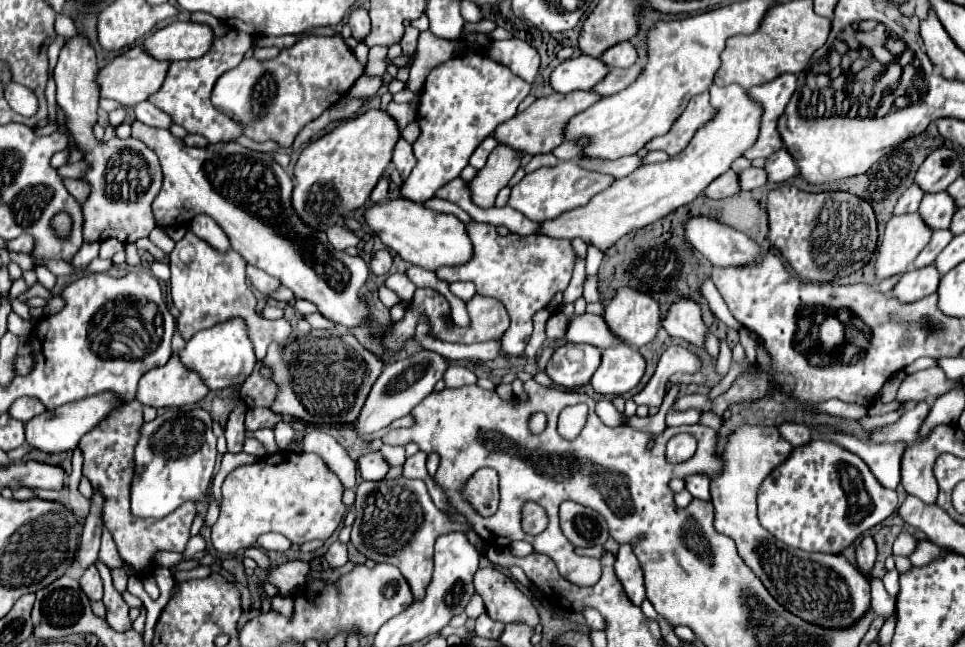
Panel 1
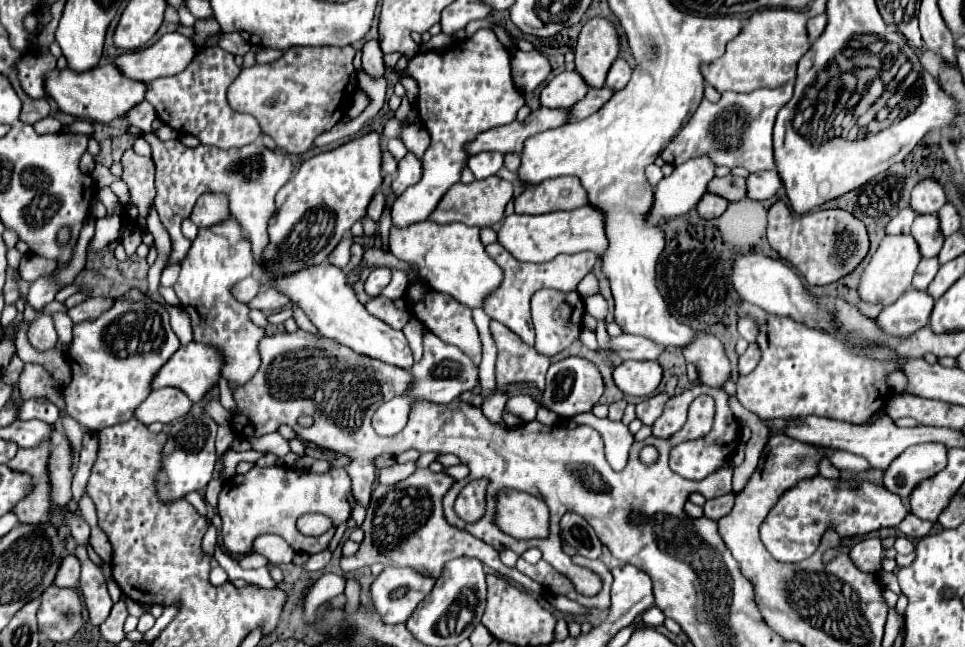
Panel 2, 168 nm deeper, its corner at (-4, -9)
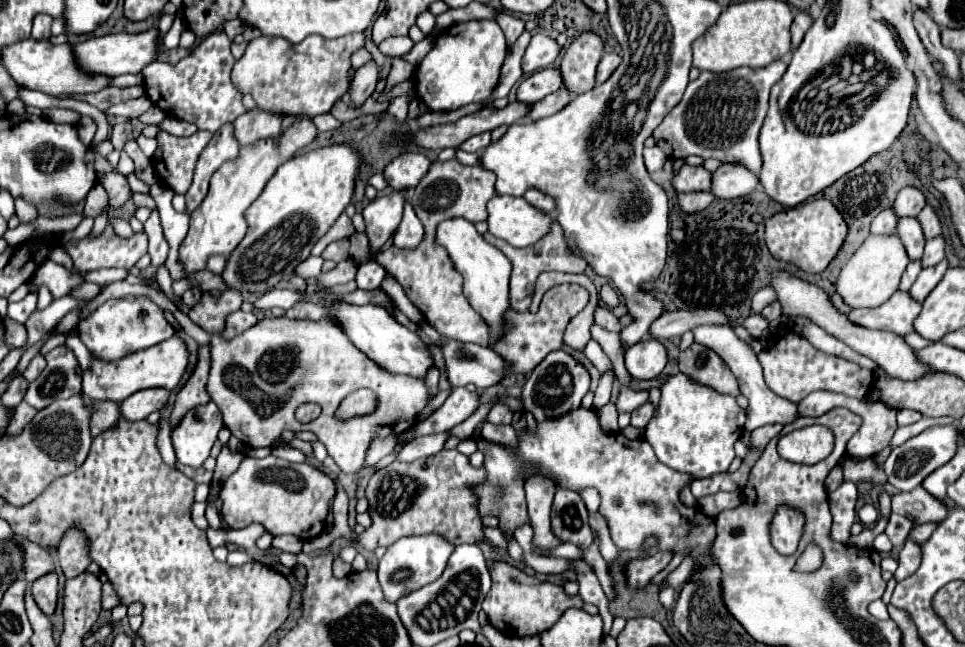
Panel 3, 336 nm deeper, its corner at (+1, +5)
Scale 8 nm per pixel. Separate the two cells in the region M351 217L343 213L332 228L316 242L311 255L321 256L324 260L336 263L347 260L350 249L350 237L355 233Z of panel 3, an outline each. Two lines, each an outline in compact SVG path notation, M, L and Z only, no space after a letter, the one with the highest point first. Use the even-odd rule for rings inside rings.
M343 213L337 218L336 223L332 225L332 228L316 242L314 248L311 250L311 255L321 256L324 249L328 247L332 242L337 242L343 239L350 239L352 234L355 233L354 226L352 224L351 217Z
M343 239L337 242L332 242L332 244L329 244L328 247L324 249L321 258L323 258L324 260L331 260L333 262L339 263L343 260L347 260L349 256L349 249L349 239Z

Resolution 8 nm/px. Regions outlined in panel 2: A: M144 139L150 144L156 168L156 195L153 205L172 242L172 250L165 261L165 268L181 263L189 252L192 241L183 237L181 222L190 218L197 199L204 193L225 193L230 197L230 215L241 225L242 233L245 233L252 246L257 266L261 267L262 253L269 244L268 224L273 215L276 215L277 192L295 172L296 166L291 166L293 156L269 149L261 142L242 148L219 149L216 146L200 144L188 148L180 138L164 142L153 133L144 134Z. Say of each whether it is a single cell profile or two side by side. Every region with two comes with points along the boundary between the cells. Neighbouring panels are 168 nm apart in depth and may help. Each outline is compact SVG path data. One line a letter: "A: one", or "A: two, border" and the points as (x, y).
A: one

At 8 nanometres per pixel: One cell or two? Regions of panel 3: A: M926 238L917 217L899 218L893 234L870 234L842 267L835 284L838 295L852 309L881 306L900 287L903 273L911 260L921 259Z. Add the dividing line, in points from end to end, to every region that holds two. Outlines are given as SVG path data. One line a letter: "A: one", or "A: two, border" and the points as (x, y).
A: two, border (895, 233), (902, 241), (910, 260)

